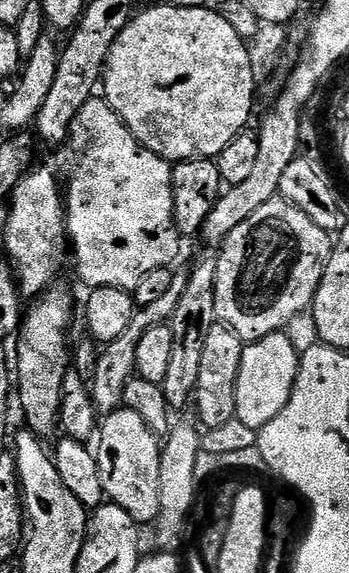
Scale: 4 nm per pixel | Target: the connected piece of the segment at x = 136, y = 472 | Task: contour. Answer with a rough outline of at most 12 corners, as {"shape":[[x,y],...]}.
{"shape":[[121,408],[99,423],[104,497],[159,516],[161,439]]}

